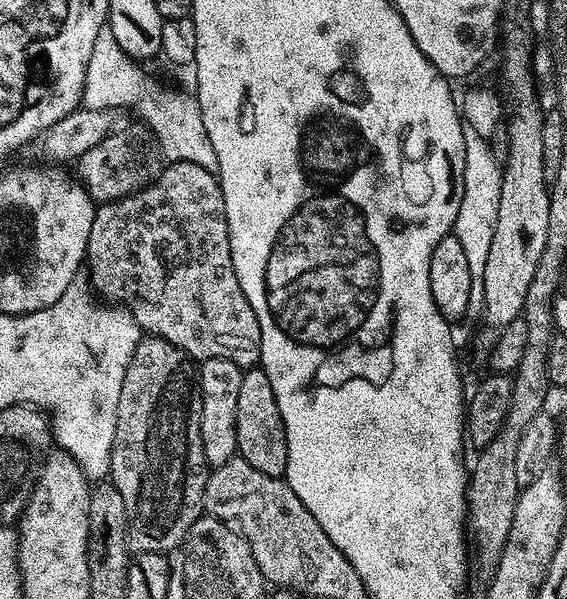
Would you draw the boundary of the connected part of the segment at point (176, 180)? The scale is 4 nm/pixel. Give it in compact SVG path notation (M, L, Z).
M172 162L143 190L138 190L135 194L130 194L117 202L99 205L94 211L92 232L88 232L86 258L88 259L88 270L90 266L88 279L91 287L99 295L102 293L106 297L102 298L107 303L121 304L129 310L138 327L147 335L163 338L165 342L171 342L177 350L182 350L186 353L187 358L191 360L223 358L224 360L232 360L237 366L243 368L257 367L259 365L262 357L260 352L260 344L262 343L260 340L260 324L256 320L256 312L252 312L252 304L248 304L248 300L240 288L240 280L236 280L236 272L232 264L232 252L230 251L230 233L226 223L222 183L218 181L213 171L205 170L200 168L199 165L188 164L187 162Z

